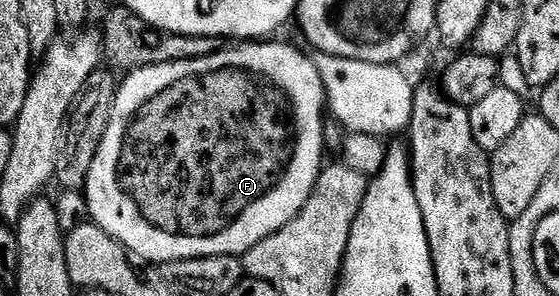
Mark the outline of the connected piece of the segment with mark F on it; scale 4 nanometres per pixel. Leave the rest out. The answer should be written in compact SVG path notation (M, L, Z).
M245 40L240 44L230 45L233 46L230 50L222 48L206 58L130 70L120 79L115 104L111 108L111 120L107 124L107 132L103 132L95 164L91 164L91 172L85 177L83 195L85 194L85 202L89 205L88 217L96 222L99 228L103 228L103 232L123 243L130 255L136 256L142 263L164 264L220 254L243 256L252 246L259 244L259 240L279 232L288 222L295 220L295 216L299 216L299 212L307 204L326 161L327 105L324 84L316 70L314 59L309 54L307 56L285 42L273 41Z

